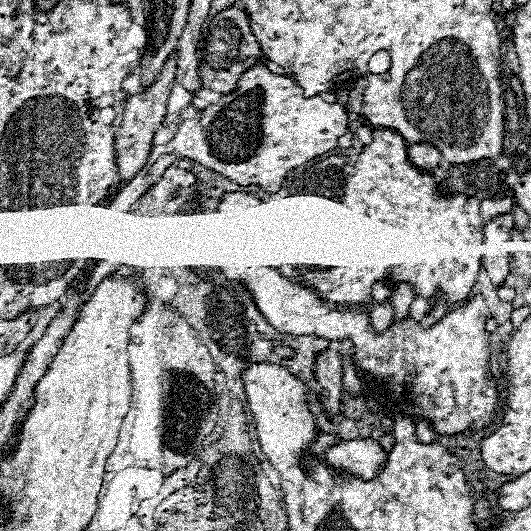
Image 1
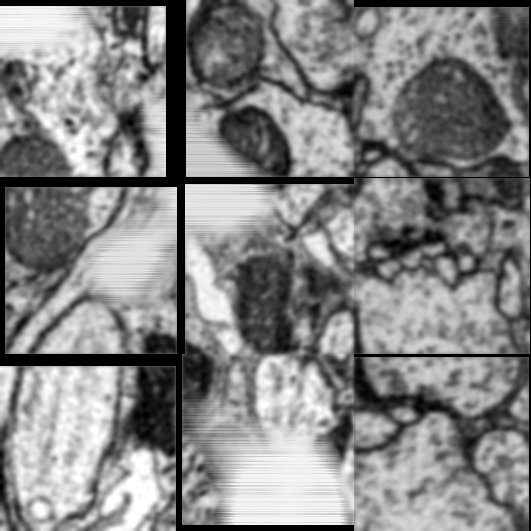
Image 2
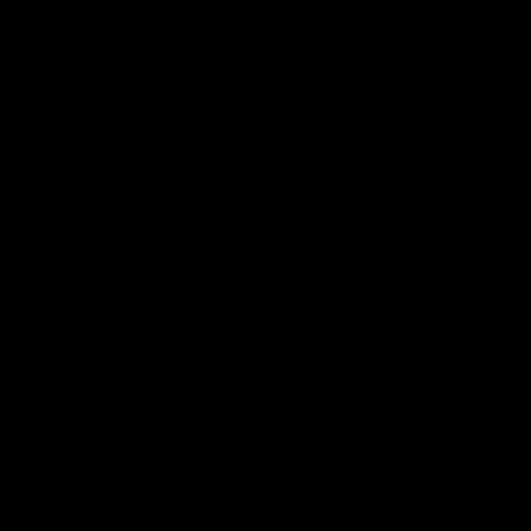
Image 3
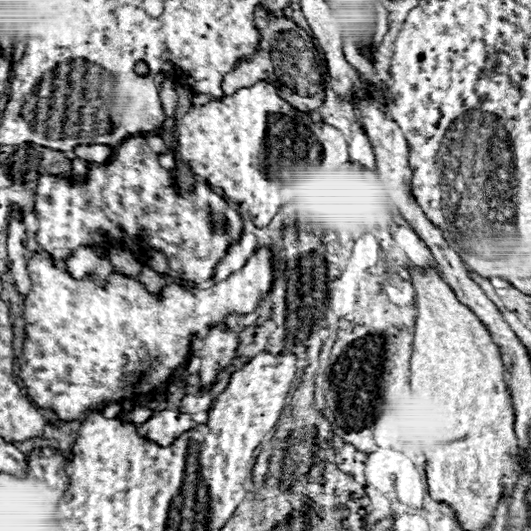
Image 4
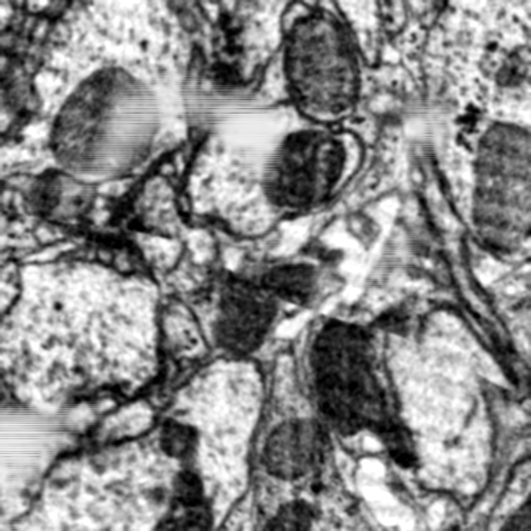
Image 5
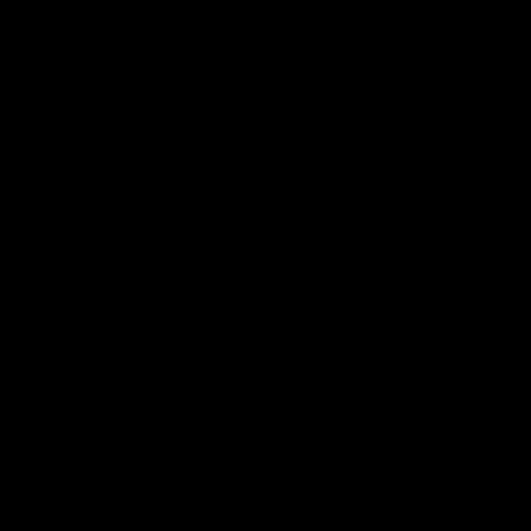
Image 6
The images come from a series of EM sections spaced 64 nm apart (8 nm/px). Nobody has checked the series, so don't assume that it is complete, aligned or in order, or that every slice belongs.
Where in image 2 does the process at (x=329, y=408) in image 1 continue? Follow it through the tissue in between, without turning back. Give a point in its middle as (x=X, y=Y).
(x=336, y=345)

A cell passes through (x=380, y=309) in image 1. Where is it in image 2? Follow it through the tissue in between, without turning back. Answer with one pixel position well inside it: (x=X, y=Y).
(x=387, y=270)

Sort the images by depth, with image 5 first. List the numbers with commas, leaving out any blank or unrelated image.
5, 2, 4, 1

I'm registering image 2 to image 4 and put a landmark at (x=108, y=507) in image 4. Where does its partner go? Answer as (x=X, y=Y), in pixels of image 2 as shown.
(x=424, y=499)

